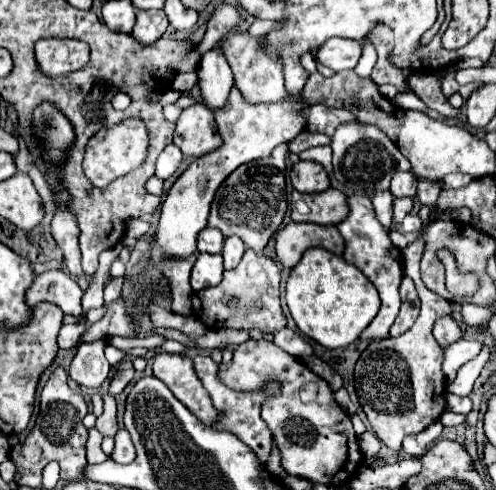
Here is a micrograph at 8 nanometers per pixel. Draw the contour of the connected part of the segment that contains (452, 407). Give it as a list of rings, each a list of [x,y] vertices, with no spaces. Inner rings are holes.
[[[451,395],[447,402],[447,409],[455,413],[467,415],[472,408],[472,402],[468,397],[453,397]]]

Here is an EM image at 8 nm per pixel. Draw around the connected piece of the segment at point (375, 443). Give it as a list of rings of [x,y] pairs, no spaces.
[[[372,432],[360,434],[360,436],[358,436],[358,442],[360,442],[360,450],[362,450],[364,456],[374,456],[374,454],[378,454],[378,450],[380,450],[380,440],[378,440],[376,434],[372,434]]]

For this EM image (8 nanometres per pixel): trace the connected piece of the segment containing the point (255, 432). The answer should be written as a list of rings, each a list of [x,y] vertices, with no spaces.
[[[204,354],[194,356],[194,368],[196,368],[196,374],[202,380],[204,388],[208,390],[214,406],[222,412],[218,430],[228,430],[228,432],[236,434],[244,444],[248,444],[256,452],[262,466],[266,466],[266,460],[270,456],[270,446],[272,446],[272,434],[270,434],[266,422],[262,422],[262,418],[260,418],[260,406],[266,396],[260,392],[236,392],[236,390],[228,388],[226,384],[222,384],[218,378],[218,364],[210,356],[204,356]]]

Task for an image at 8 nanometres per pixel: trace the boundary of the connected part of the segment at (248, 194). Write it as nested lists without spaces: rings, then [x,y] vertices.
[[[288,144],[276,146],[274,152],[270,154],[270,158],[260,158],[248,164],[242,164],[240,168],[236,168],[218,188],[214,202],[212,202],[212,212],[208,218],[208,226],[210,228],[220,228],[220,232],[224,236],[238,236],[242,238],[242,242],[252,248],[254,252],[262,252],[268,244],[268,240],[276,234],[276,230],[280,228],[284,214],[286,214],[286,178],[284,178],[284,170],[286,170],[286,152],[288,152]]]

